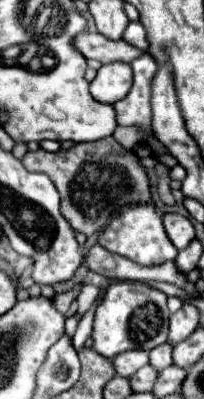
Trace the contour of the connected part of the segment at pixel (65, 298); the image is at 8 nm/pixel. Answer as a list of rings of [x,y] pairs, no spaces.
[[[77,284],[71,291],[65,292],[65,294],[57,294],[57,296],[55,296],[55,300],[53,300],[53,306],[55,306],[55,308],[61,312],[61,314],[65,314],[65,312],[69,310],[69,302],[73,302],[73,300],[77,298],[81,288],[82,285]]]

